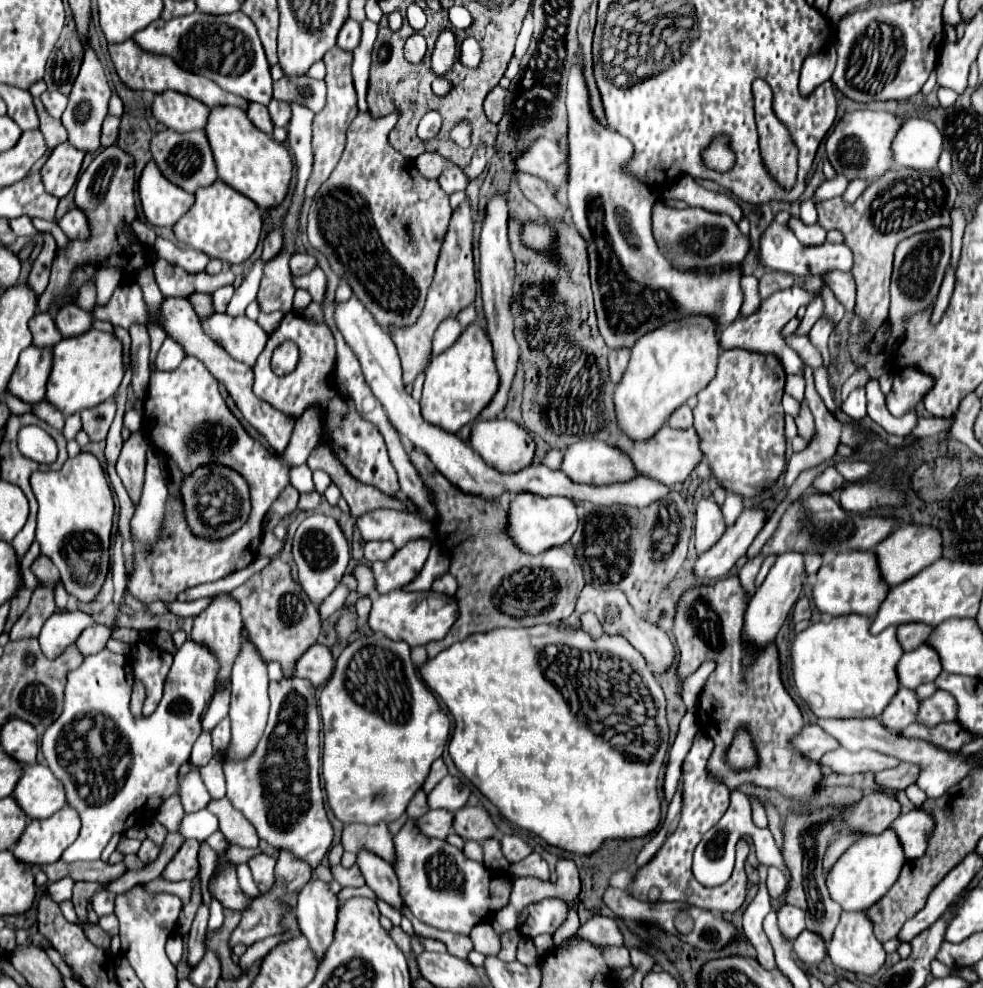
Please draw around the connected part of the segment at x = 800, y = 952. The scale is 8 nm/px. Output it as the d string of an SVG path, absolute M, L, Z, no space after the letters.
M807 929L793 941L793 953L797 957L799 963L803 963L805 967L811 967L813 963L821 963L823 955L825 955L825 943L821 941L821 937L817 933L809 933Z

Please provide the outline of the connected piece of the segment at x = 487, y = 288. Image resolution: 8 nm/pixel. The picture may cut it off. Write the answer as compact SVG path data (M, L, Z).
M493 197L487 205L487 217L481 229L481 265L479 265L479 273L481 273L481 291L483 291L483 307L485 307L485 317L487 317L487 333L493 341L493 349L495 349L495 361L497 361L497 369L501 375L501 385L499 391L495 393L493 401L489 403L489 407L481 413L481 419L489 419L489 417L497 417L499 411L503 411L505 403L507 403L507 393L509 393L509 385L513 381L515 369L517 369L517 359L519 359L519 345L515 341L513 335L513 315L511 315L511 303L513 303L513 281L515 281L515 257L511 253L509 247L509 237L507 237L507 221L509 221L509 209L503 197Z

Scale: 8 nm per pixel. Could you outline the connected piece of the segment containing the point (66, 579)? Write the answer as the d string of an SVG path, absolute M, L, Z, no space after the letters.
M79 453L61 471L35 471L31 487L39 501L37 541L41 553L53 561L61 573L63 587L81 603L91 603L109 573L109 545L115 515L115 501L105 471L95 455Z

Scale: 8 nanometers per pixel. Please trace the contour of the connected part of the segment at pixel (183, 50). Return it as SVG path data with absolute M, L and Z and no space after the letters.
M195 11L193 15L175 17L171 21L157 19L147 29L135 33L133 41L143 51L155 55L167 55L181 69L199 73L215 81L221 89L235 93L247 101L269 105L269 101L273 99L273 89L271 89L273 81L263 45L259 41L253 21L241 11L229 15L207 15Z

